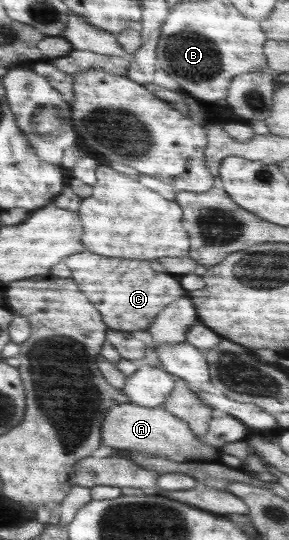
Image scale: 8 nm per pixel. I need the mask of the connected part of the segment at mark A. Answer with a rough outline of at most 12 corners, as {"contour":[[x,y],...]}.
{"contour":[[115,404],[107,448],[182,460],[218,452],[162,407]]}

